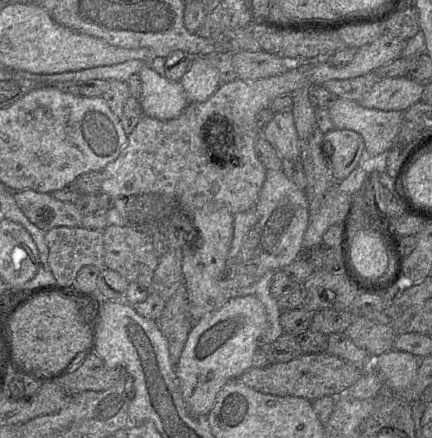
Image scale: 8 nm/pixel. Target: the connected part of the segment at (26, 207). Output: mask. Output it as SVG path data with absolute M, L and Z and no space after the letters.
M31 189L14 192L15 200L27 218L40 229L81 226L83 214L72 202L63 202L50 193Z

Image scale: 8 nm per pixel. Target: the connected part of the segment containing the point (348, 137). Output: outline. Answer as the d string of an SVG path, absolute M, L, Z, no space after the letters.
M334 128L324 133L322 152L335 182L346 178L366 157L362 136L347 129Z

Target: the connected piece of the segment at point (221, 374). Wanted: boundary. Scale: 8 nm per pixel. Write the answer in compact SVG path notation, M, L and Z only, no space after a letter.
M253 295L230 298L220 308L211 311L194 322L183 351L175 364L180 380L182 396L190 410L197 415L208 415L220 389L230 380L239 378L253 367L253 355L262 343L267 328L267 315L263 303Z

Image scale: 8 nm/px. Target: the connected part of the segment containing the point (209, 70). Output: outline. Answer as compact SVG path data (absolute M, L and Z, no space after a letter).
M205 56L193 59L180 83L189 102L205 102L222 84L217 68Z

